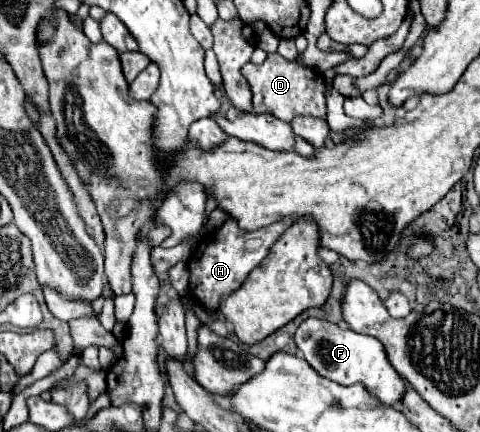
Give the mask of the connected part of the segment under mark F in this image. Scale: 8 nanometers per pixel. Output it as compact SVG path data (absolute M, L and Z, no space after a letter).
M309 317L299 325L295 333L295 343L301 355L319 375L327 375L327 379L333 379L341 385L363 383L365 389L385 405L401 401L405 393L403 379L401 375L397 375L397 371L393 371L391 363L385 359L385 349L377 339L355 333L351 329L341 329L339 325L325 319Z

